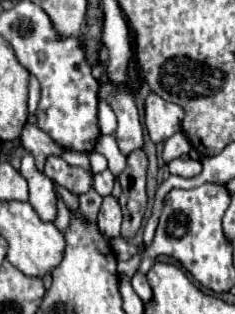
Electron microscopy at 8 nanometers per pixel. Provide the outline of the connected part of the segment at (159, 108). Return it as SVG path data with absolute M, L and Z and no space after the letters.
M149 93L145 99L145 125L153 143L169 139L181 129L183 109L175 103L167 103L155 93Z

